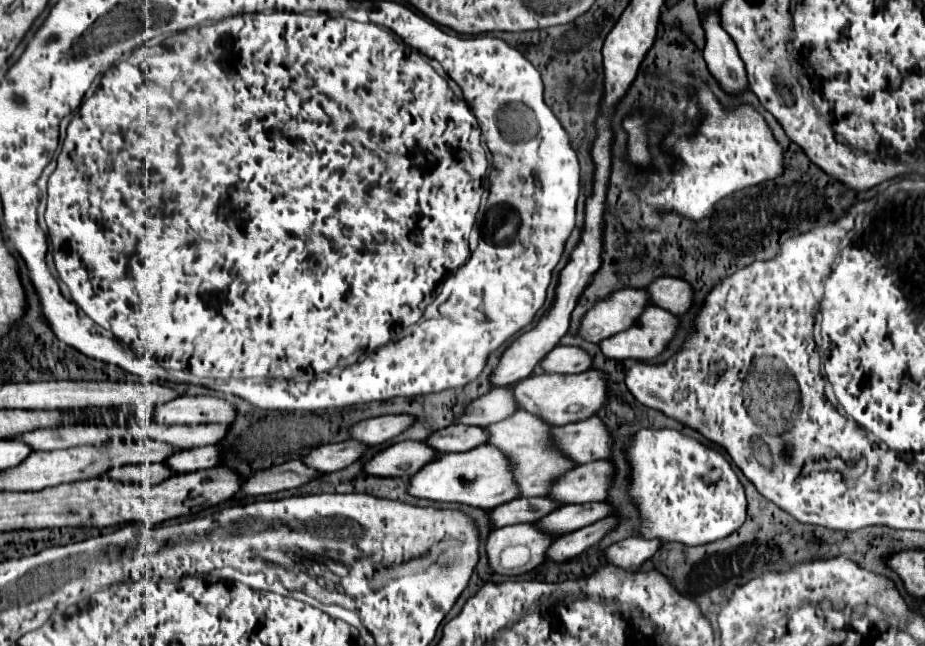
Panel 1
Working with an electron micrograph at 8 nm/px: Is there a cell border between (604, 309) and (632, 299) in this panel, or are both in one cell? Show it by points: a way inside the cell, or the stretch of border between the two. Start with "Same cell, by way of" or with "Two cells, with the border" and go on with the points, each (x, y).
Same cell, by way of (621, 310)

